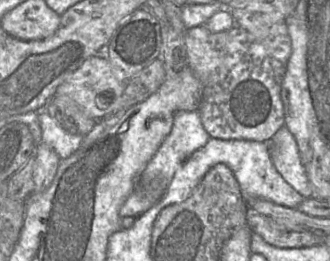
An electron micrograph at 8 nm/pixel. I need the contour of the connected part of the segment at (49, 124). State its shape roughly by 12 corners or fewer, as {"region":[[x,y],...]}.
{"region":[[39,112],[41,141],[61,160],[84,136],[67,132],[48,112]]}

